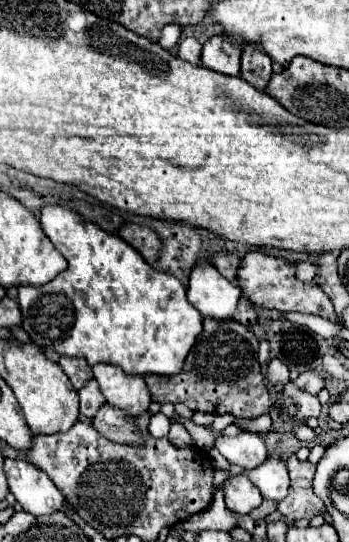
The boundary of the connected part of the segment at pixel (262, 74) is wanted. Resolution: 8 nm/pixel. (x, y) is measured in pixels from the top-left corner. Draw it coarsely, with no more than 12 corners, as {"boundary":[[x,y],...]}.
{"boundary":[[245,46],[241,78],[265,90],[271,58],[259,46]]}

